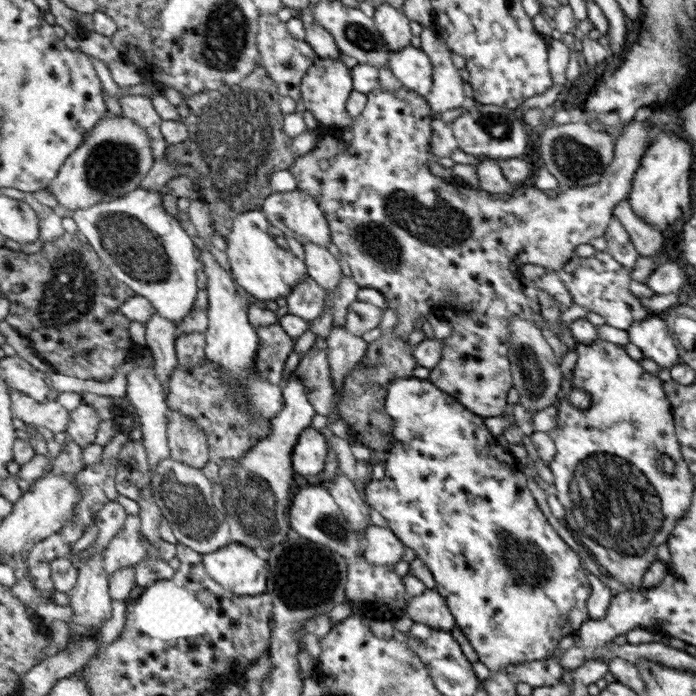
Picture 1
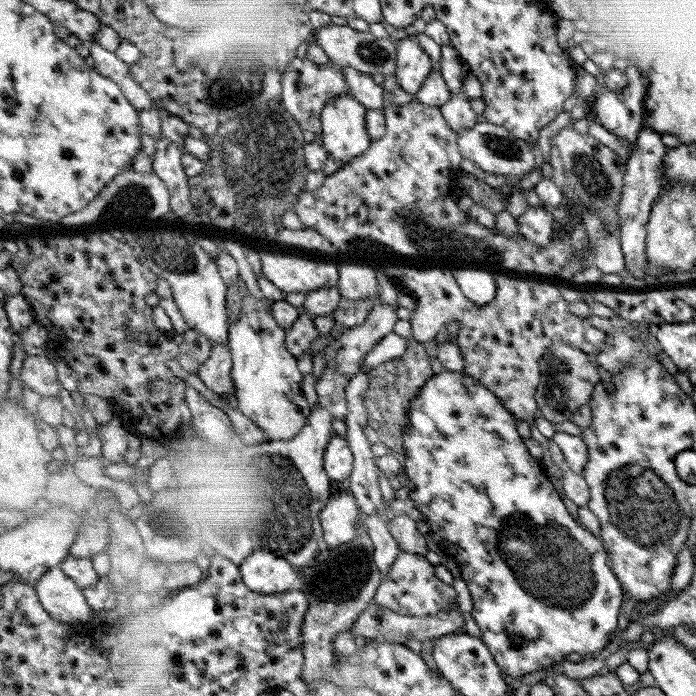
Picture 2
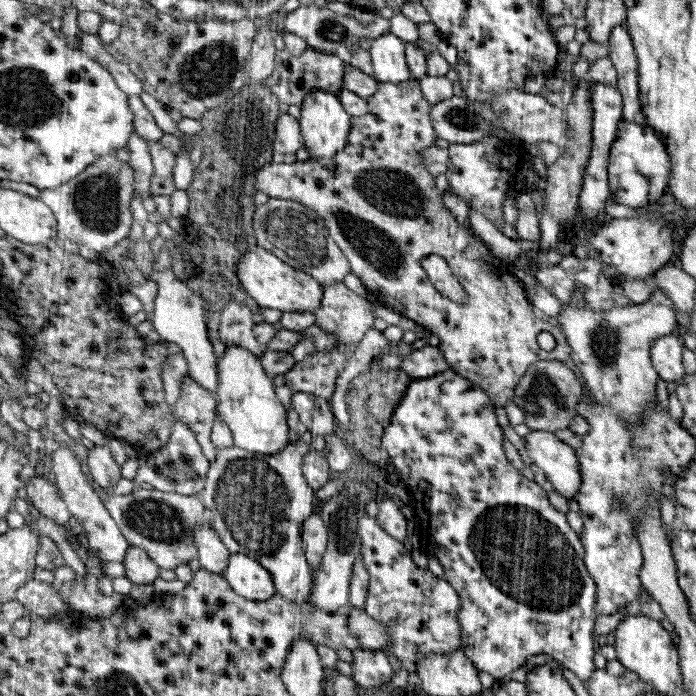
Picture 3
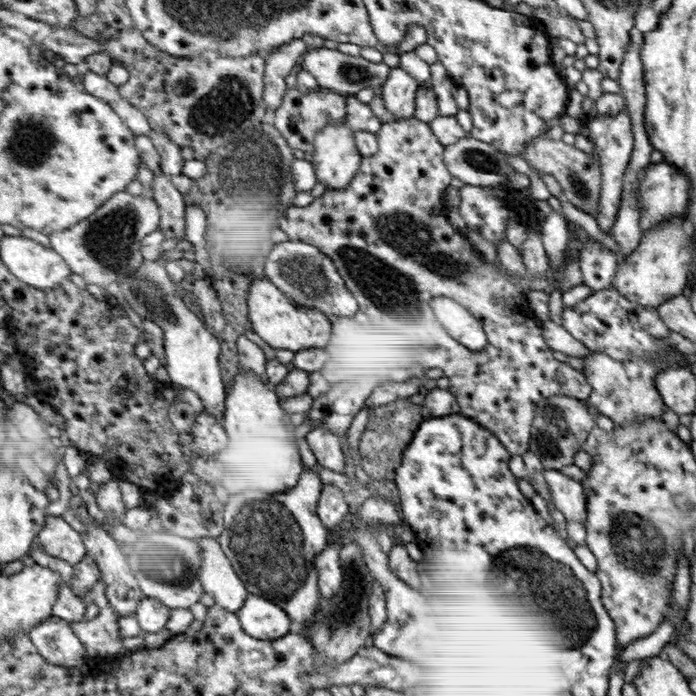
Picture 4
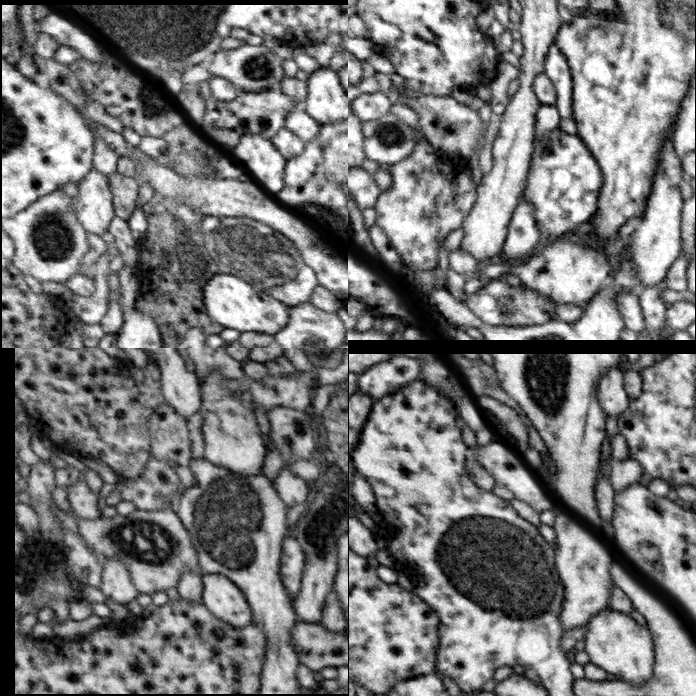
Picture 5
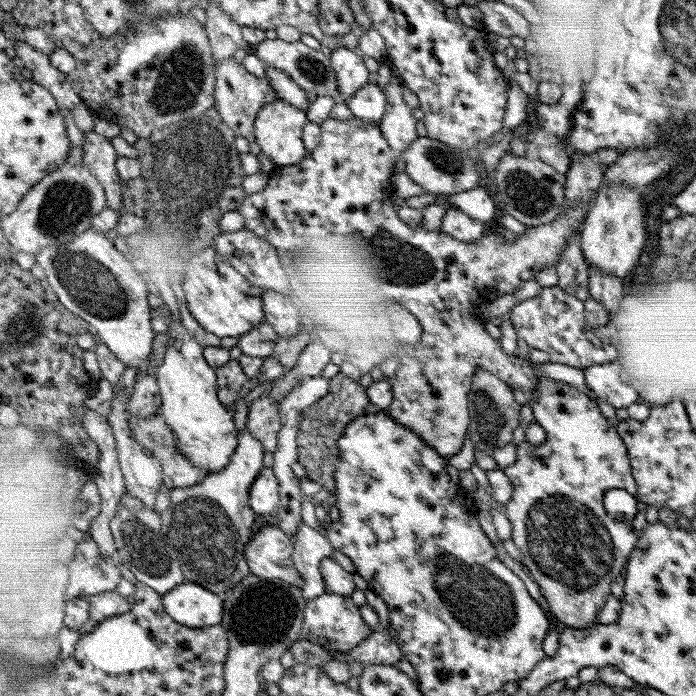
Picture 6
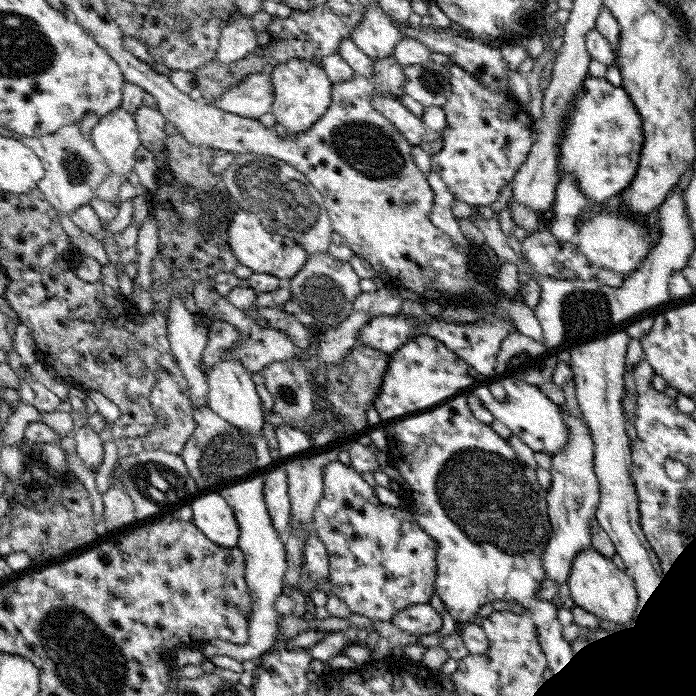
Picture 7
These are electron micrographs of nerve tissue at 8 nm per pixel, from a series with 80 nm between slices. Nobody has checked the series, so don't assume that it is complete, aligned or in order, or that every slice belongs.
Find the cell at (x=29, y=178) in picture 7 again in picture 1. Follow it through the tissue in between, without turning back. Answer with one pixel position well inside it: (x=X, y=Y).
(x=14, y=217)

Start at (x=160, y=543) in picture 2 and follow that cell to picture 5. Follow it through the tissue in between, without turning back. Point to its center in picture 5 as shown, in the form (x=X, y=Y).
(x=155, y=544)

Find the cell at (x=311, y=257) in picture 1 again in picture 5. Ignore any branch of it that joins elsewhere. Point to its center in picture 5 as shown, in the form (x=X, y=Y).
(x=312, y=337)

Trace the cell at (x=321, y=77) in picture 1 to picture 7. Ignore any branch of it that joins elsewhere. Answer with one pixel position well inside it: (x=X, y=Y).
(x=304, y=89)

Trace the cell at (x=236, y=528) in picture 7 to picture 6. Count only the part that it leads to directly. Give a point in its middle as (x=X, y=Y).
(x=191, y=605)

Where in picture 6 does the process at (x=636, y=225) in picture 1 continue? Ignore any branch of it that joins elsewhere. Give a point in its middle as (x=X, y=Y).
(x=608, y=290)

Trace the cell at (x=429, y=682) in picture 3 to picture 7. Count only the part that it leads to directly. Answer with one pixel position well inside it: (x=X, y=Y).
(x=421, y=619)

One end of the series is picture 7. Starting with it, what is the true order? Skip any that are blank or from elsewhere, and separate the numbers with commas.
7, 5, 3, 4, 2, 6, 1

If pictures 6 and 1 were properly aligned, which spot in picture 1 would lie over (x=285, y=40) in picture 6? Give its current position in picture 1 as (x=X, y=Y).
(x=328, y=4)

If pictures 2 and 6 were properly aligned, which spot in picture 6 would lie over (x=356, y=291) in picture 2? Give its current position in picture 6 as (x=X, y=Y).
(x=286, y=338)

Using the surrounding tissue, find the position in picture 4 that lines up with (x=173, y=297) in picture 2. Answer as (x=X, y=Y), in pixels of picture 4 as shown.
(x=164, y=350)

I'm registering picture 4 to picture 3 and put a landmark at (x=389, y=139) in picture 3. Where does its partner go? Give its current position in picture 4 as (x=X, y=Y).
(x=401, y=180)

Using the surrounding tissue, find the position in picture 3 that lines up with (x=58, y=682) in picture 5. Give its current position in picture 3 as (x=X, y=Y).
(x=82, y=657)

